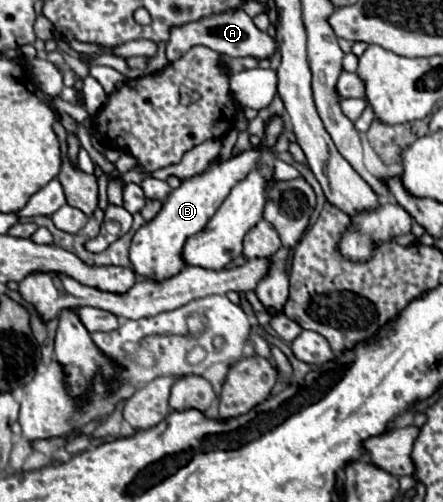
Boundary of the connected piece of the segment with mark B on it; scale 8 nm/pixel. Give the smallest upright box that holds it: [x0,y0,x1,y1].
[130,148,262,280]

